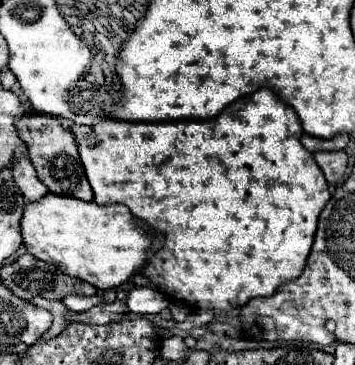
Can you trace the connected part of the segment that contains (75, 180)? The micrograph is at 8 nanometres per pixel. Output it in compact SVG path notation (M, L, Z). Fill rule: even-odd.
M29 113L27 117L17 119L17 131L23 143L27 145L27 153L37 171L37 177L51 193L75 197L81 201L93 201L93 191L85 177L85 169L81 165L77 141L69 121L63 121L57 117L45 117L39 113Z

